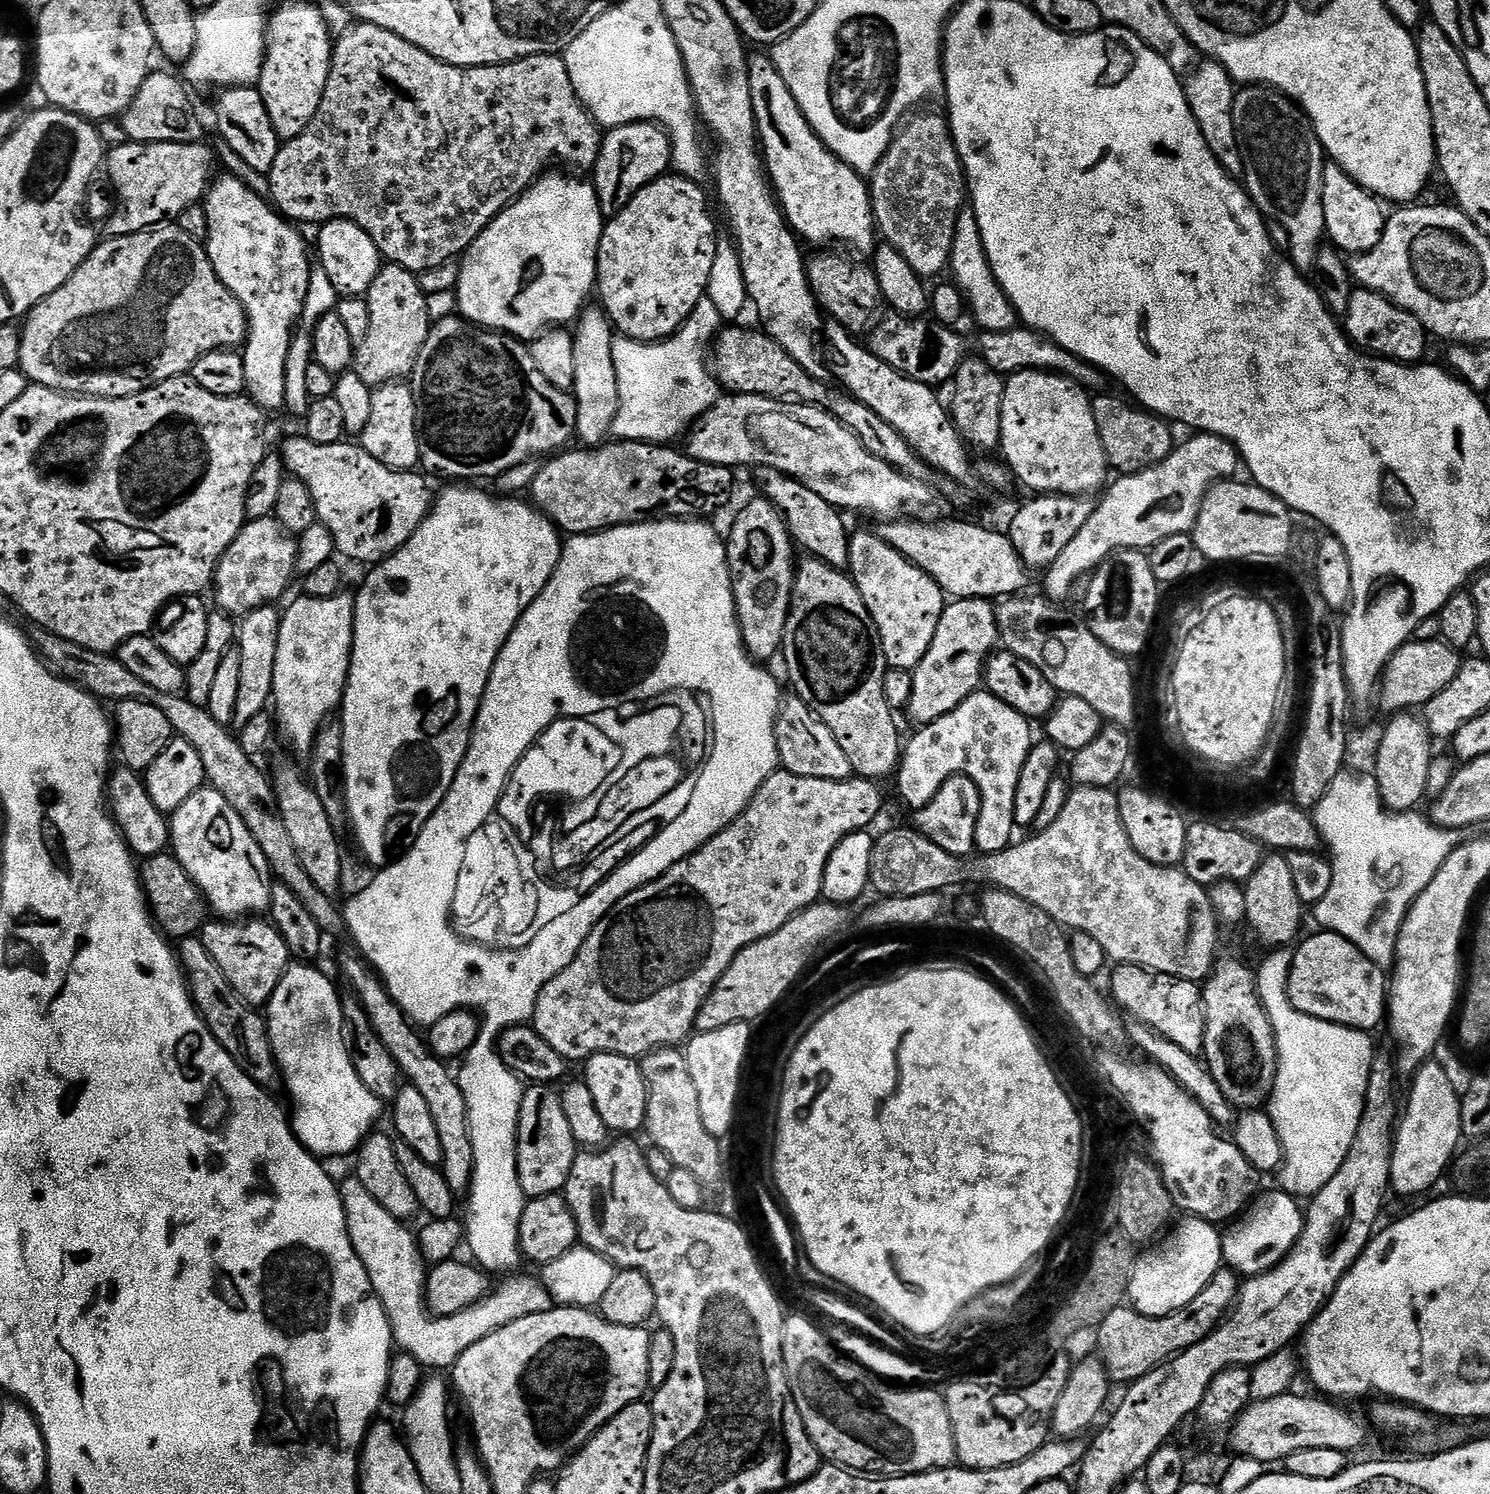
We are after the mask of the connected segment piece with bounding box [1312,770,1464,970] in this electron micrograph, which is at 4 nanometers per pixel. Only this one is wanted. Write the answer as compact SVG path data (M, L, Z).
M1349 770L1337 774L1324 796L1312 810L1316 829L1323 843L1329 846L1333 881L1322 900L1312 906L1319 929L1338 933L1350 943L1358 946L1372 962L1389 969L1395 963L1397 938L1404 918L1413 901L1433 881L1442 868L1442 862L1463 843L1464 836L1459 829L1440 828L1418 810L1389 813L1381 802L1375 777L1354 776Z

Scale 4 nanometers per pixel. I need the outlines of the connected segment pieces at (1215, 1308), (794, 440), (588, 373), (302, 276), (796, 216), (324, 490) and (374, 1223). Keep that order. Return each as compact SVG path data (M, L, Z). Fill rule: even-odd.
M1221 1266L1214 1278L1210 1278L1206 1290L1202 1290L1194 1302L1168 1316L1144 1316L1131 1306L1110 1310L1098 1329L1098 1356L1104 1362L1109 1380L1116 1386L1134 1384L1160 1365L1167 1364L1173 1356L1179 1356L1190 1346L1202 1342L1232 1311L1237 1295L1237 1273L1227 1266Z
M724 394L691 425L687 438L686 451L698 462L733 470L752 464L785 472L845 513L865 512L877 516L877 521L891 522L905 514L919 517L919 512L932 504L932 492L925 481L903 476L882 458L874 458L847 426L812 404Z
M588 306L574 324L574 386L571 395L576 401L575 439L584 446L599 446L609 439L612 422L619 408L618 374L614 368L612 344L614 329L603 307Z
M228 174L221 180L213 179L202 201L202 207L208 223L206 247L210 262L218 278L230 290L230 294L238 298L248 314L248 335L242 345L247 395L265 413L271 414L275 408L284 408L286 354L294 329L300 324L300 315L306 306L306 290L310 290L310 274L314 264L313 261L308 261L308 248L300 237L301 229L289 223L265 197L247 188L235 175Z
M749 55L748 74L750 102L756 119L756 134L762 149L762 159L766 165L774 195L784 213L784 219L788 221L788 227L801 241L809 240L812 244L820 244L816 246L849 244L860 252L871 253L878 244L878 229L876 220L872 216L872 198L865 177L854 171L846 162L838 159L821 142L818 134L810 126L810 122L802 114L794 94L790 94L790 86L786 86L786 78L782 78L776 61L771 55Z
M303 434L292 436L284 444L282 459L289 477L301 480L314 498L314 510L319 523L324 524L336 544L336 552L348 560L357 560L360 564L375 566L390 554L394 554L418 530L421 522L428 517L434 503L434 492L428 489L425 477L419 471L399 472L387 468L378 458L374 458L359 443L341 442L322 446L310 442Z
M348 1178L345 1184L339 1185L342 1206L346 1214L346 1226L350 1234L350 1242L362 1262L366 1266L366 1274L370 1278L370 1286L382 1302L382 1310L388 1319L388 1325L392 1331L392 1339L395 1347L403 1355L413 1356L425 1369L428 1370L448 1370L453 1364L474 1346L474 1342L482 1342L482 1338L490 1338L494 1330L502 1330L502 1326L510 1326L510 1322L518 1322L518 1318L530 1318L530 1314L546 1314L554 1307L554 1301L550 1293L546 1290L543 1279L532 1276L520 1276L521 1274L512 1274L500 1285L493 1287L487 1296L474 1306L470 1306L465 1312L459 1312L453 1316L433 1316L428 1310L428 1305L424 1302L424 1282L426 1279L426 1265L424 1259L420 1257L420 1245L414 1232L408 1229L409 1225L394 1214L389 1214L387 1210L382 1210L378 1202L358 1182L355 1178Z

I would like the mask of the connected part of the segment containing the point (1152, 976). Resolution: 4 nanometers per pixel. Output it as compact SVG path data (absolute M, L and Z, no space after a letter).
M1116 964L1113 969L1110 996L1117 1009L1125 1013L1128 1011L1127 1015L1131 1019L1150 1025L1158 1034L1170 1038L1170 1042L1174 1042L1182 1050L1195 1056L1203 1053L1206 1010L1204 993L1197 981L1151 972L1148 968L1133 964Z

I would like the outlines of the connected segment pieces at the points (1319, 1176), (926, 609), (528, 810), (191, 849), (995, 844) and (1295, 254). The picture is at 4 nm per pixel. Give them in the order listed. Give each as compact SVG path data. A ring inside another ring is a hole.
M1288 946L1276 948L1267 955L1260 968L1255 969L1255 974L1256 989L1270 1018L1276 1039L1276 1078L1272 1082L1272 1094L1266 1111L1272 1117L1274 1130L1277 1131L1284 1152L1284 1161L1278 1169L1279 1187L1294 1197L1311 1198L1337 1174L1338 1168L1350 1153L1363 1116L1372 1062L1378 1052L1377 1049L1372 1049L1373 1037L1369 1033L1299 1012L1288 997L1288 975L1292 969L1293 949Z
M875 531L851 533L848 541L850 558L847 571L862 594L862 602L880 635L880 645L889 668L918 666L934 642L938 618L942 618L946 597L944 591L913 562L890 546Z
M653 518L651 520L642 520L639 524L620 524L617 528L603 528L600 532L589 532L586 536L568 536L563 541L560 549L560 561L558 566L554 570L554 574L550 578L550 582L546 582L546 586L542 590L542 594L538 594L538 598L534 598L534 602L520 615L520 620L514 626L514 630L510 634L510 638L502 646L502 650L498 654L498 658L494 662L494 670L490 674L488 679L488 685L484 691L484 697L480 703L480 709L476 715L476 724L472 728L472 741L470 746L466 750L464 755L464 761L462 766L458 770L458 774L454 778L454 782L450 786L450 790L446 794L444 801L438 806L438 810L428 819L426 826L416 835L416 841L412 843L412 847L399 857L395 862L388 865L387 868L381 868L375 873L376 877L349 902L348 905L343 905L342 911L344 913L344 923L346 925L347 935L352 935L352 940L357 944L359 955L363 959L367 960L369 965L378 973L381 980L384 982L384 987L387 988L388 993L392 995L392 1003L404 1011L405 1016L412 1021L413 1025L431 1026L434 1022L438 1022L438 1018L442 1018L446 1014L451 1012L458 1012L461 1010L475 1010L482 1017L480 1021L480 1037L476 1040L474 1045L466 1059L463 1061L464 1069L458 1072L458 1079L460 1081L460 1089L462 1094L466 1098L466 1106L468 1107L468 1129L470 1130L470 1138L472 1139L472 1145L474 1146L474 1174L472 1175L472 1187L467 1193L466 1199L468 1199L468 1220L466 1219L466 1248L472 1251L471 1259L475 1261L477 1265L483 1271L489 1274L495 1274L495 1272L504 1272L500 1274L512 1274L517 1271L516 1268L519 1264L522 1264L522 1257L520 1254L520 1239L518 1238L518 1230L520 1229L520 1223L522 1222L522 1210L526 1203L526 1197L522 1186L520 1185L520 1179L518 1178L518 1166L516 1165L516 1128L520 1124L520 1103L524 1097L525 1085L522 1083L521 1077L516 1073L511 1072L506 1065L502 1062L499 1051L497 1051L500 1036L508 1028L513 1028L515 1024L528 1024L532 1019L534 1010L536 1009L536 999L538 994L542 994L542 986L546 986L546 982L550 982L550 978L554 978L562 970L566 970L566 966L570 966L570 962L574 962L574 958L578 954L578 950L582 946L582 942L586 942L586 938L590 934L590 930L595 926L610 909L612 909L618 901L622 898L629 896L634 890L638 890L644 884L654 882L663 874L666 870L670 870L678 862L682 862L687 858L691 852L699 852L700 848L706 842L710 842L716 837L719 832L726 830L726 826L733 824L741 814L746 810L746 806L754 798L754 794L762 786L762 782L766 782L766 778L770 778L773 772L777 771L780 764L780 755L778 754L778 746L776 745L776 716L780 712L780 706L782 703L782 695L780 696L780 684L767 672L767 667L761 666L757 661L753 660L748 655L748 651L744 648L744 643L740 637L740 627L736 621L736 603L734 602L734 594L732 593L732 575L728 569L728 550L725 541L722 536L719 536L714 529L711 528L709 521L704 518L697 518L694 520L673 520L671 518ZM470 846L470 878L472 880L472 904L470 911L476 914L476 922L472 922L472 930L476 930L476 946L474 948L474 956L470 954L462 954L462 952L456 952L456 948L452 946L450 940L446 940L446 920L448 920L448 904L451 900L454 890L457 889L458 881L458 862L459 849ZM600 856L600 880L596 884L592 884L588 890L580 890L580 886L584 884L582 880L586 878L586 874L592 870L592 864L594 860Z
M205 786L194 794L190 794L190 798L186 798L186 802L182 802L182 806L178 806L178 810L171 813L170 827L172 830L171 851L186 870L186 874L190 874L192 881L200 887L207 907L211 911L213 908L217 917L236 922L241 918L252 918L257 914L268 912L274 883L272 868L266 862L266 854L258 850L258 842L250 838L250 830L246 830L246 822L238 818L234 806L230 806L230 802L226 802L226 798L218 794L218 790Z
M987 690L975 692L962 706L950 710L942 718L923 725L912 736L912 741L905 743L898 765L900 776L900 796L909 804L912 810L925 808L938 794L942 782L951 776L968 776L978 786L980 791L980 817L974 826L974 844L981 853L1001 852L1013 843L1012 831L1017 831L1014 822L1014 790L1018 790L1018 778L1022 774L1022 766L1026 766L1026 758L1030 754L1034 737L1033 725L1028 717L1018 714L1006 702L1002 702Z
M1244 86L1237 91L1232 107L1232 121L1244 160L1243 187L1260 215L1278 222L1286 230L1286 255L1294 267L1308 274L1316 267L1316 259L1326 240L1322 210L1322 174L1326 153L1303 108L1283 92L1267 86Z

